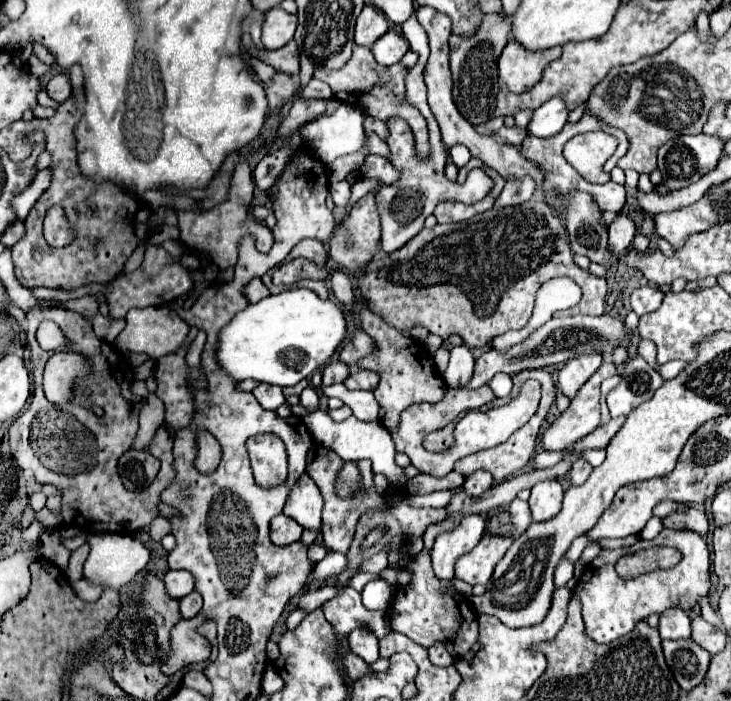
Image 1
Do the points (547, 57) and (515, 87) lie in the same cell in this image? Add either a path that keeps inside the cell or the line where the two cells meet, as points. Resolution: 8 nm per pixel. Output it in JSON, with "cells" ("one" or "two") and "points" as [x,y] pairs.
{"cells":"one","points":[[523,66]]}

